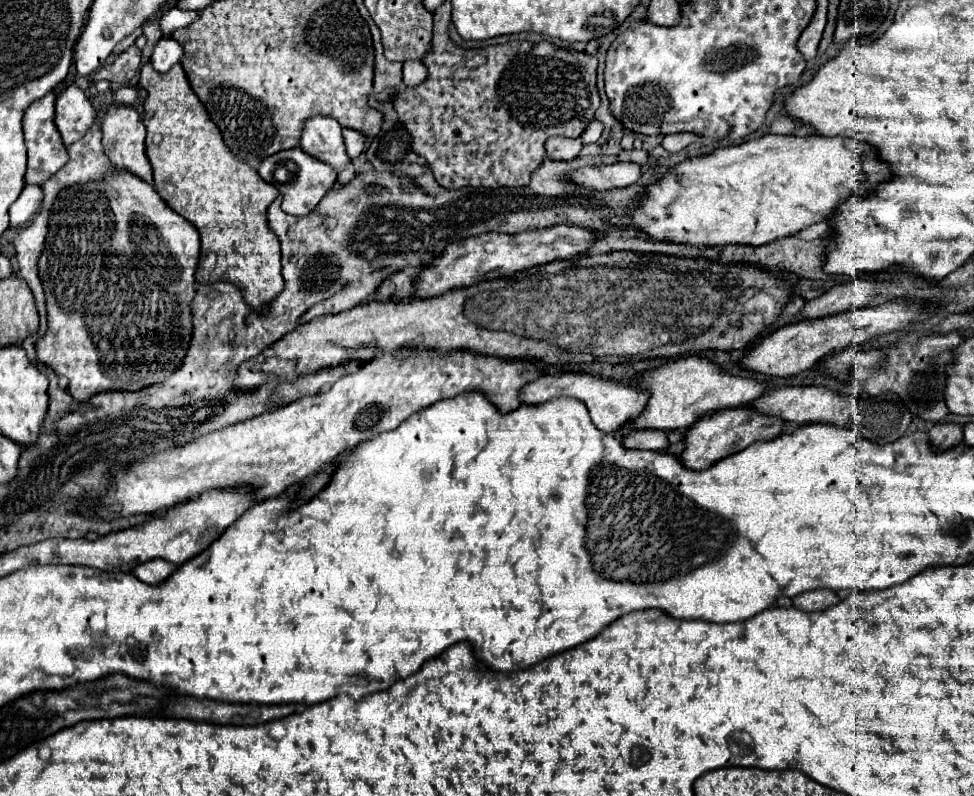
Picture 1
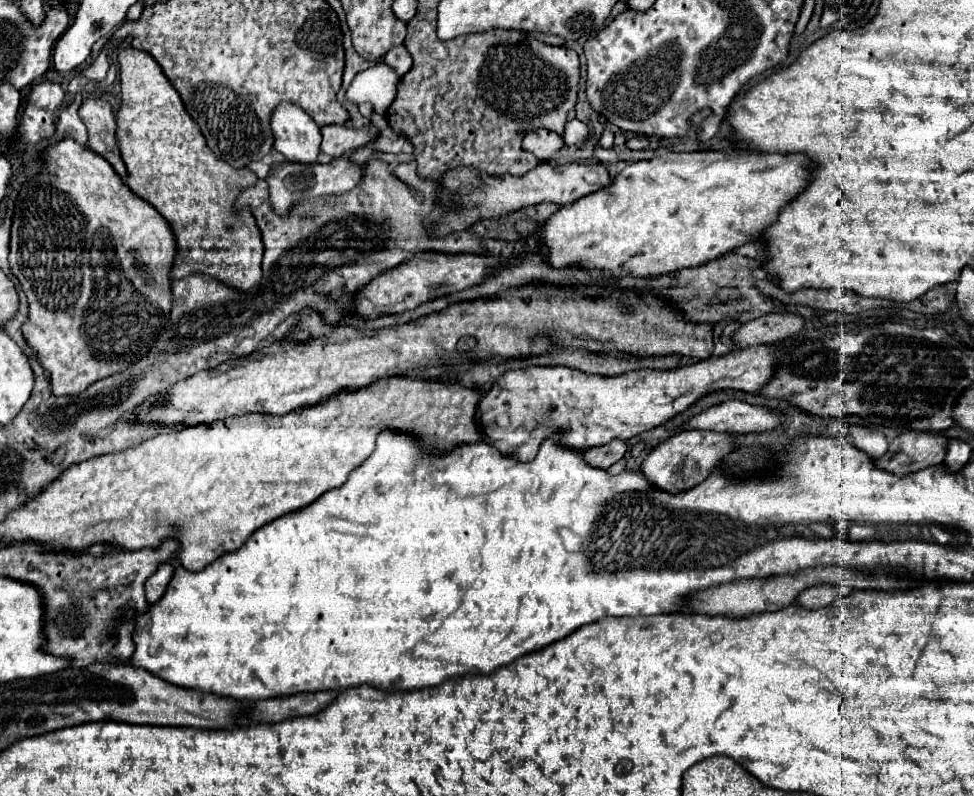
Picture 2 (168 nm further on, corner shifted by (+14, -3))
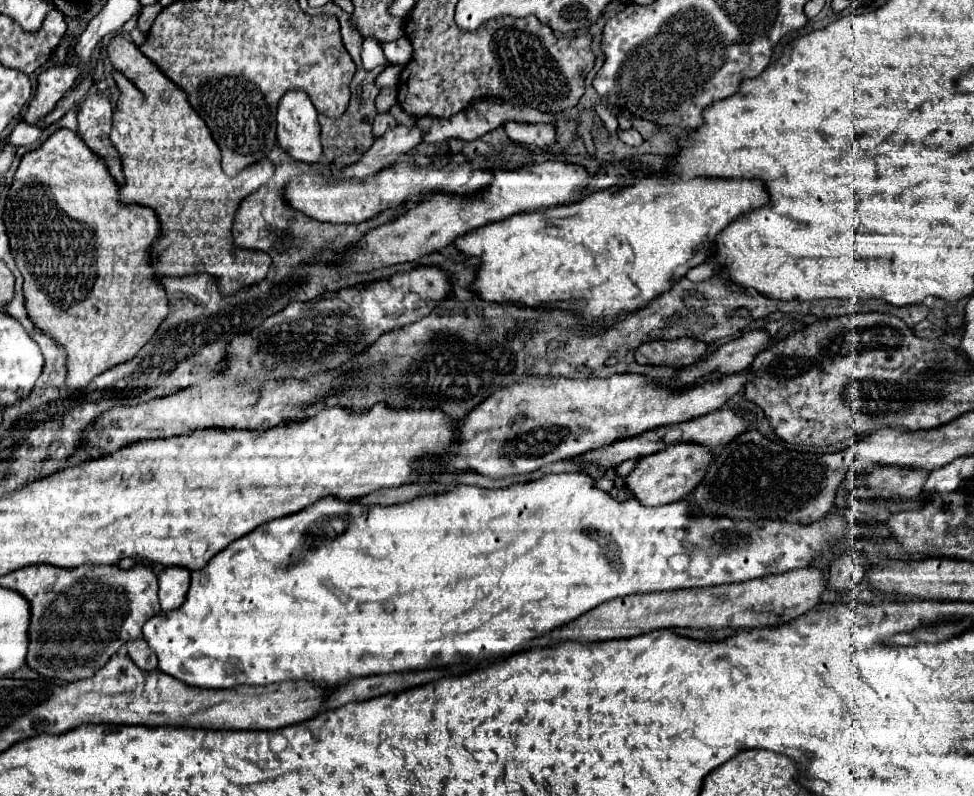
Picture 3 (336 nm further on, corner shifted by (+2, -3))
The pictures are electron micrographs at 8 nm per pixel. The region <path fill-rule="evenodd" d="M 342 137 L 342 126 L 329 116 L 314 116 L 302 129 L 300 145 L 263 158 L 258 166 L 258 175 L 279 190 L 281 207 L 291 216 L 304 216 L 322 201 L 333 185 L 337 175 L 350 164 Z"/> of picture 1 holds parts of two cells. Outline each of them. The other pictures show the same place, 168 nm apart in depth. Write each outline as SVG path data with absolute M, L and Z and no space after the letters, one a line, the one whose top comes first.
M314 116L306 121L299 148L332 166L337 175L351 162L342 137L342 126L329 116Z
M299 147L263 158L257 172L262 180L279 190L282 210L291 216L304 216L314 210L337 182L337 173L332 166L309 156Z

